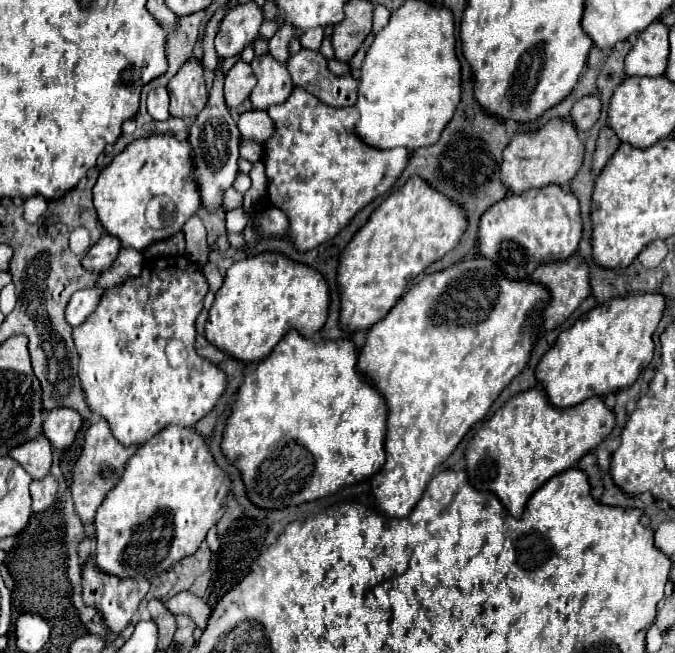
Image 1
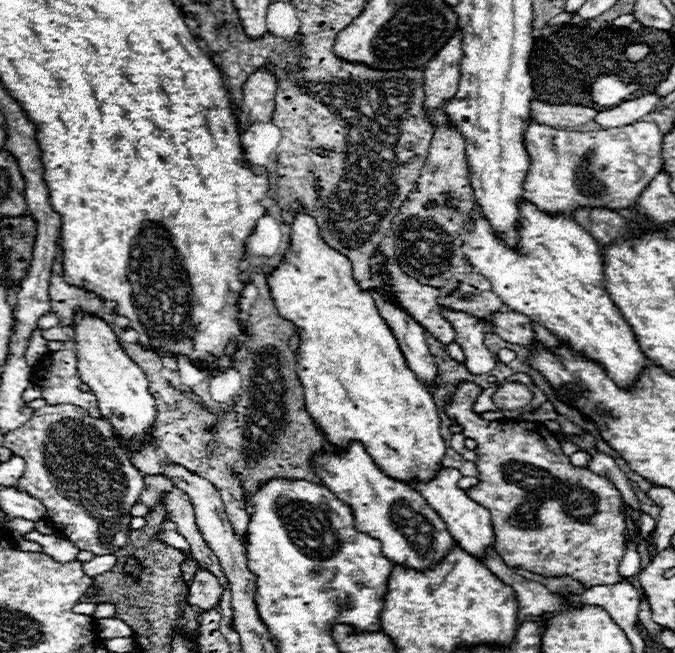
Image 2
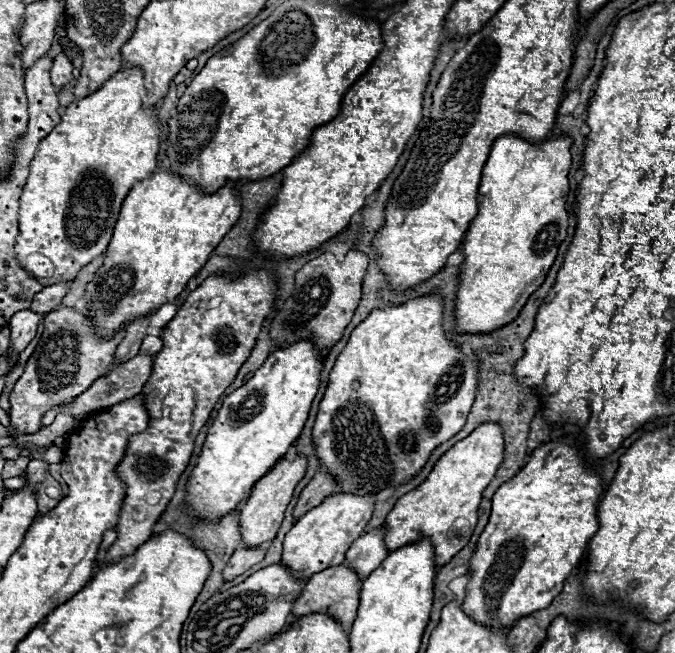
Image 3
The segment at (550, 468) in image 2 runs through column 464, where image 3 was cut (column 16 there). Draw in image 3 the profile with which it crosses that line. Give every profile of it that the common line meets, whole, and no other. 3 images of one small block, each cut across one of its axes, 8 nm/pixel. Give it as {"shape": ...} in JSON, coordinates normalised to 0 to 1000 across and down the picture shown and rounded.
{"shape":[[[86,472],[68,481],[65,511],[15,603],[15,668],[53,665],[62,652],[59,640],[68,628],[89,622],[92,613],[119,606],[124,597],[130,597],[136,585],[145,582],[166,557],[169,536],[181,518],[184,505],[172,508],[166,521],[148,521],[139,511],[136,490],[110,472]]]}

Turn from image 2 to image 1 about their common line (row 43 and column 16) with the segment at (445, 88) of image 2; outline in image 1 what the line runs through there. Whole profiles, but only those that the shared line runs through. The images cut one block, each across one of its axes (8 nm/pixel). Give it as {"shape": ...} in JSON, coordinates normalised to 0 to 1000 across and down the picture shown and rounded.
{"shape":[[[56,671],[53,677],[39,677],[27,683],[15,695],[50,735],[62,735],[74,726],[77,714],[77,680],[68,671]]]}

